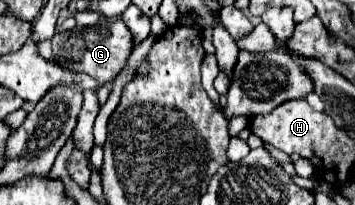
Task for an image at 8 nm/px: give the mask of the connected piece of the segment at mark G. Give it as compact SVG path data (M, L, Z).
M117 18L117 22L107 24L107 26L105 26L105 22L99 22L95 26L73 28L69 32L55 34L51 38L51 46L53 46L53 60L57 64L61 64L63 68L67 68L71 72L87 72L99 84L105 84L107 80L113 80L115 74L125 66L127 58L133 52L131 32L123 24L121 18Z

